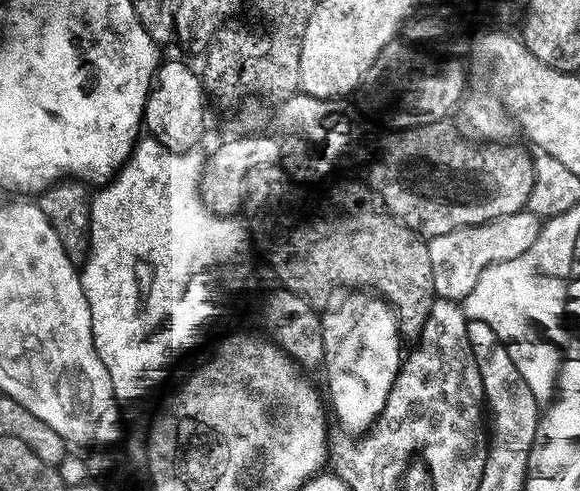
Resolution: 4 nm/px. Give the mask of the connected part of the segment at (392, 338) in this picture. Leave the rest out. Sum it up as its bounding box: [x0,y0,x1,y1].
[321,292,404,436]

